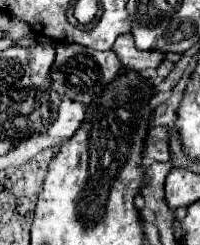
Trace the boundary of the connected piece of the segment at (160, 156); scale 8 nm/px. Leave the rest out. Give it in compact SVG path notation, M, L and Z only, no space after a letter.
M151 128L145 142L145 160L147 162L167 162L171 158L169 152L169 130L167 128Z

